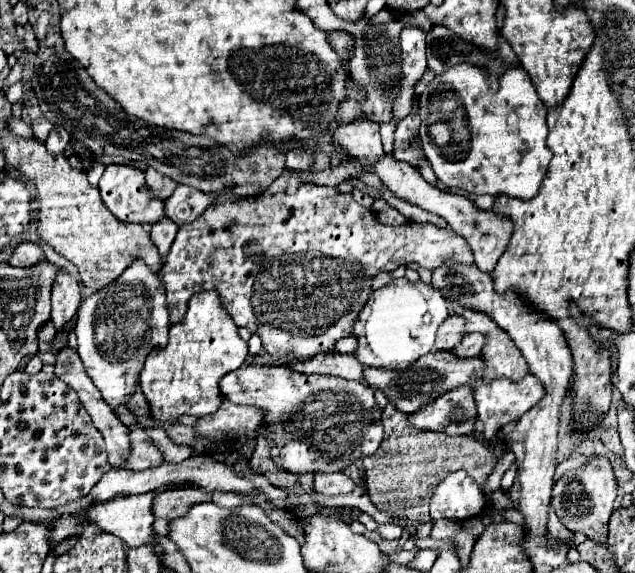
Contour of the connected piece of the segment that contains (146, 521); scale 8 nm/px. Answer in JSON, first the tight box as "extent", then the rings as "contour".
{"extent":[87,494,163,556],"contour":[[[139,494],[139,496],[115,496],[105,502],[93,502],[87,510],[89,522],[97,524],[99,530],[109,532],[113,536],[119,536],[129,548],[139,548],[143,544],[151,544],[155,552],[161,556],[163,548],[155,542],[155,530],[153,530],[153,498],[155,494]]]}

